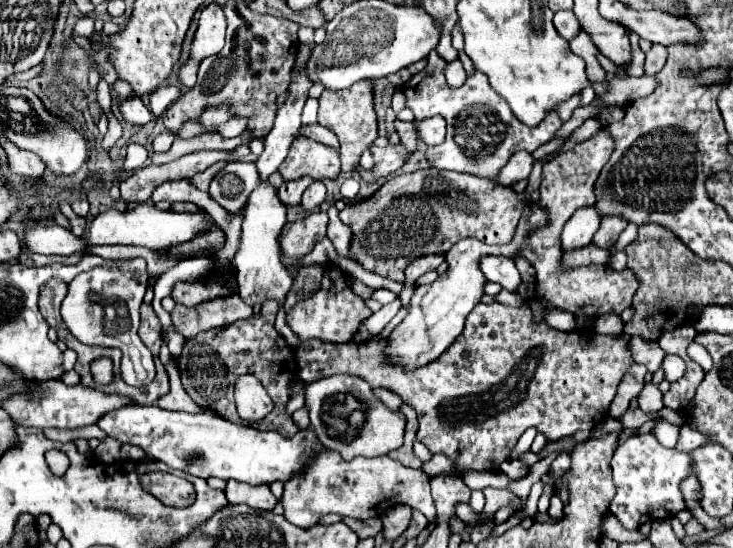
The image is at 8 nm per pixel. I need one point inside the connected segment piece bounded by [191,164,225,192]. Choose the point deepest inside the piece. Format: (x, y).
(202, 181)

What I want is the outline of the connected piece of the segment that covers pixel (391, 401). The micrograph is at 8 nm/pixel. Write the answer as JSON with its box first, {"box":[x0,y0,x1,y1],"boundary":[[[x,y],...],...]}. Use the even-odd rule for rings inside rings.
{"box":[373,388,401,408],"boundary":[[[377,388],[373,392],[375,392],[375,396],[379,396],[379,400],[383,400],[383,404],[387,404],[387,408],[399,408],[401,406],[401,398],[395,392],[391,392],[387,388]]]}

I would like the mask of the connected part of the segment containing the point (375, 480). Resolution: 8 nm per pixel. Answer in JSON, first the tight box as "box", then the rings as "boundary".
{"box":[281,448,435,528],"boundary":[[[323,448],[323,452],[319,452],[319,456],[315,456],[315,460],[311,460],[311,464],[303,468],[303,472],[299,472],[299,476],[291,476],[291,480],[287,480],[281,496],[285,518],[299,528],[311,528],[319,522],[321,516],[331,512],[367,520],[371,518],[371,510],[387,500],[393,504],[407,504],[411,508],[417,508],[429,518],[429,522],[435,520],[429,476],[423,470],[399,464],[399,460],[393,460],[387,454],[377,458],[357,456],[355,460],[345,462],[339,452]]]}

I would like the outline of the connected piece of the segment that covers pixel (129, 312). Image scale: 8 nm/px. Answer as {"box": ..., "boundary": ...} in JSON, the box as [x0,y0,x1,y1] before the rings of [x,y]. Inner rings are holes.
{"box":[61,268,155,386],"boundary":[[[93,268],[73,278],[69,292],[61,304],[61,316],[69,332],[89,346],[115,346],[123,350],[123,380],[131,386],[145,386],[155,378],[153,356],[139,340],[139,306],[147,290],[147,274],[111,272]]]}

